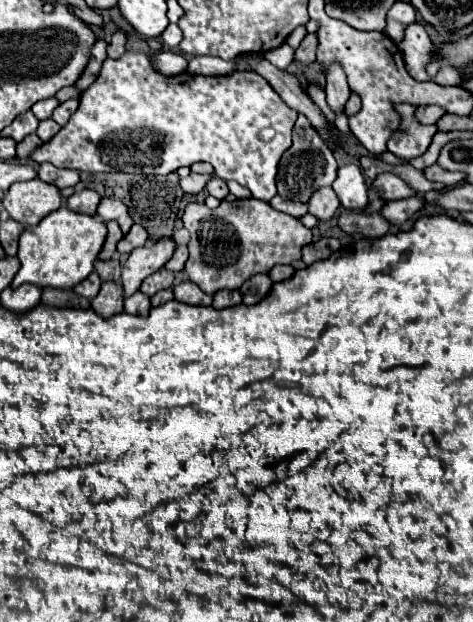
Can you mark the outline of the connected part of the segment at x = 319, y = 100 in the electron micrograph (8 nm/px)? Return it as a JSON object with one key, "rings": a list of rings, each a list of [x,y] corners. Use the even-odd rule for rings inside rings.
{"rings":[[[312,82],[307,92],[312,99],[312,101],[317,104],[326,118],[329,120],[330,123],[333,123],[335,119],[335,114],[332,112],[330,107],[327,105],[326,95],[324,92],[324,88],[320,87],[316,82]]]}

